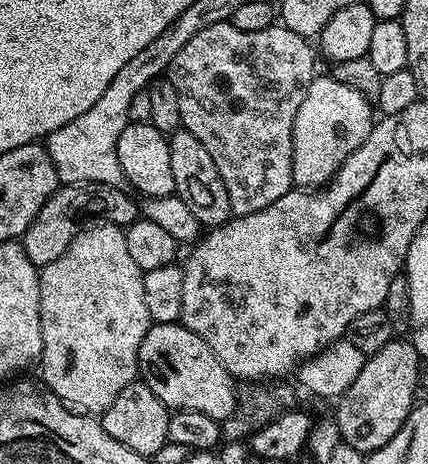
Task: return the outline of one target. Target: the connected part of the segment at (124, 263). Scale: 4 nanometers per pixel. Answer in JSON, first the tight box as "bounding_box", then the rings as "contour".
{"bounding_box":[38,221,152,413],"contour":[[[101,221],[97,227],[81,230],[76,240],[58,257],[58,261],[50,261],[50,265],[39,268],[40,273],[40,324],[42,325],[42,353],[38,360],[40,367],[39,378],[43,386],[68,404],[69,407],[81,413],[103,413],[107,407],[114,405],[114,397],[126,389],[126,385],[137,382],[140,362],[138,361],[138,349],[142,345],[142,339],[152,327],[150,309],[146,309],[146,293],[144,292],[144,272],[130,257],[130,249],[126,249],[125,228],[118,227],[114,223]]]}

